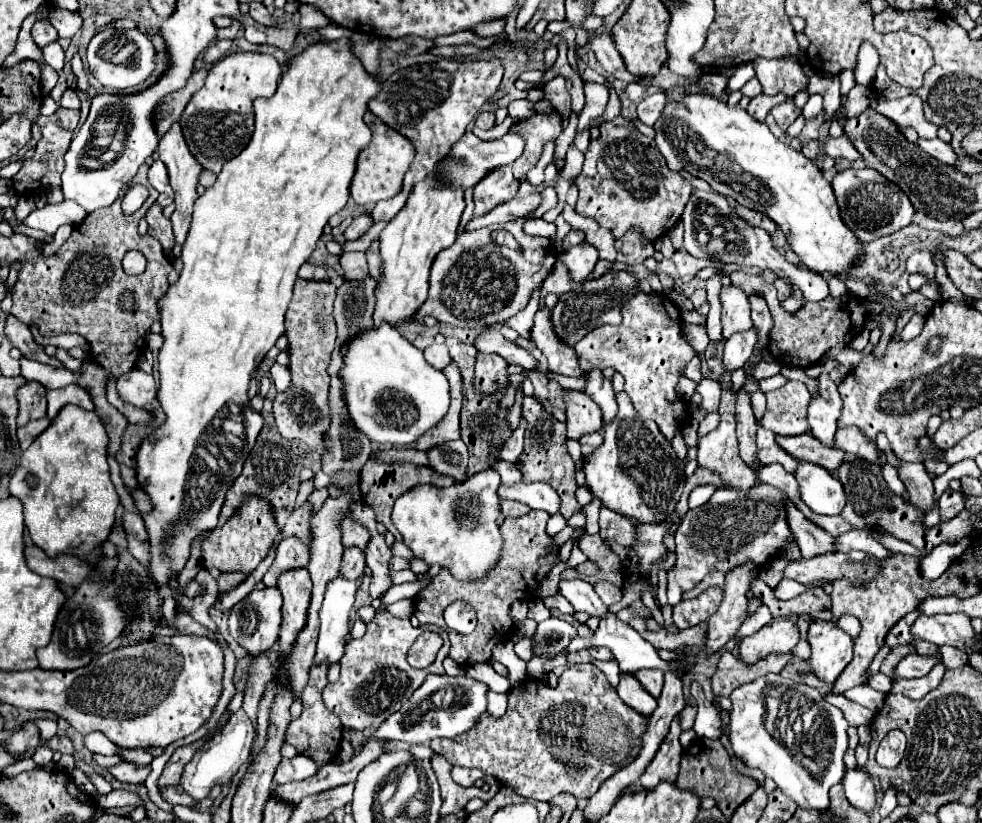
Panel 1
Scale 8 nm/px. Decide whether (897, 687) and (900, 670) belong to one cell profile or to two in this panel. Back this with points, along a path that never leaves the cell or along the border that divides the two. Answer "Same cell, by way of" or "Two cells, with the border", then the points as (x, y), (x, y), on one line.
Two cells, with the border (891, 682), (899, 681), (900, 679), (912, 680), (918, 677), (924, 677), (924, 675), (930, 673), (930, 671), (935, 666), (940, 665)

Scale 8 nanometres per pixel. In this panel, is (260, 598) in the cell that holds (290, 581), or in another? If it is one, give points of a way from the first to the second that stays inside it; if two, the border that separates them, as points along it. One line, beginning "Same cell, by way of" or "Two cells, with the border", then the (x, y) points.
Two cells, with the border (277, 586), (281, 589), (281, 594), (283, 597), (283, 619), (281, 629), (279, 632), (279, 640)

